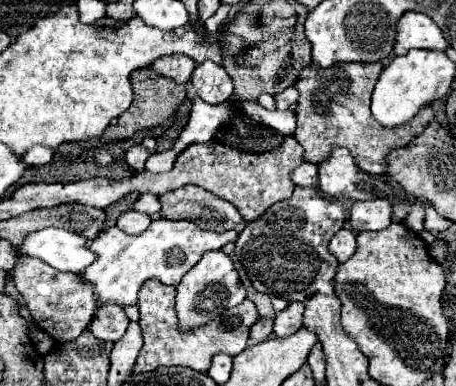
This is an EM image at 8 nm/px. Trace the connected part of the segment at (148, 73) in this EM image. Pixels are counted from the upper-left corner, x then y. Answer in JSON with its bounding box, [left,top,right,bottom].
[81,67,185,149]

